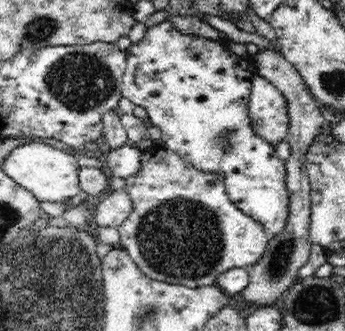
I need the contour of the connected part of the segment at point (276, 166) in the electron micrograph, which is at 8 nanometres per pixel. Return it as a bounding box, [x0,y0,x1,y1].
[123,20,289,238]

